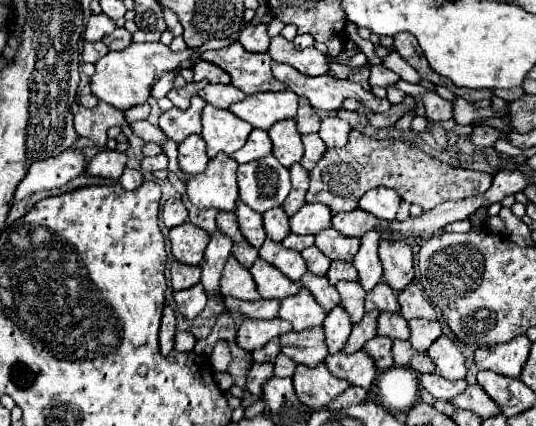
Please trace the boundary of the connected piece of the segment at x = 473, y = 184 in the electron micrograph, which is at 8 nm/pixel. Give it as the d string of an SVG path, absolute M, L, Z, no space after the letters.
M351 130L349 134L349 142L343 148L327 148L327 152L323 154L323 158L317 162L317 166L309 172L311 176L311 184L307 190L307 202L321 202L325 206L329 206L333 212L349 212L357 208L359 198L375 188L375 186L387 186L387 188L395 188L399 192L399 196L411 204L417 204L423 208L423 212L431 212L437 204L447 202L447 200L463 200L469 196L481 196L489 190L493 176L489 176L487 172L475 172L475 170L465 170L465 168L455 168L449 164L443 164L437 158L427 156L425 152L401 142L401 140L373 140L369 136L365 136L359 130Z

